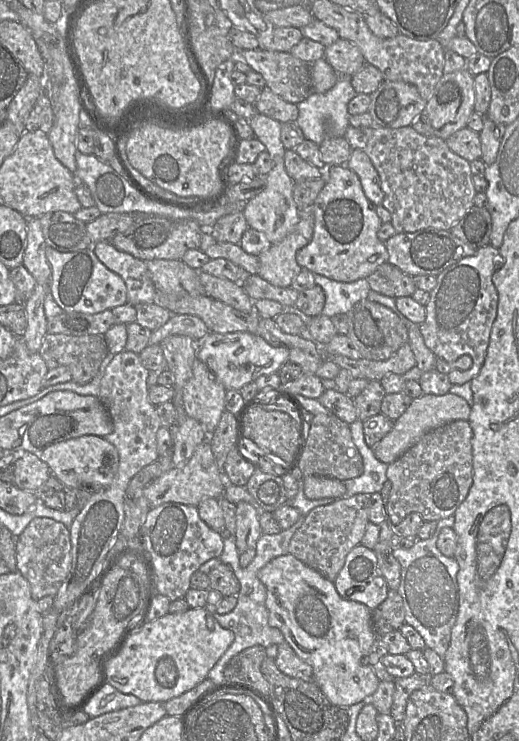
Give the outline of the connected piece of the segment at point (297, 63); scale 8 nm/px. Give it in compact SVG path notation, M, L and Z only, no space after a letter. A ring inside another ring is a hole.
M250 49L238 51L253 71L265 79L266 87L283 100L298 104L312 91L311 64L290 52Z

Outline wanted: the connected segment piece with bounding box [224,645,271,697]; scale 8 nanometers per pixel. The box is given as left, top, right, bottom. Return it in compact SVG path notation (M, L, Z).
M261 645L233 656L224 668L225 683L248 685L271 697L271 687L261 673L261 664L266 656L266 648Z

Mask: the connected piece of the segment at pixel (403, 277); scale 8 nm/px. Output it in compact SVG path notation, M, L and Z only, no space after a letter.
M389 262L380 265L366 280L373 291L392 298L412 296L417 289L413 277Z

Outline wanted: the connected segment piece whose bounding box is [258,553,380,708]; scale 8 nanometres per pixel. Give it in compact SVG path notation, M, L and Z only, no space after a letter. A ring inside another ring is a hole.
M291 553L270 560L259 570L258 578L267 591L266 606L270 625L279 629L296 654L311 665L313 680L325 696L333 704L344 708L369 698L380 682L368 661L371 647L377 639L373 630L372 610L362 603L342 598L333 582Z

